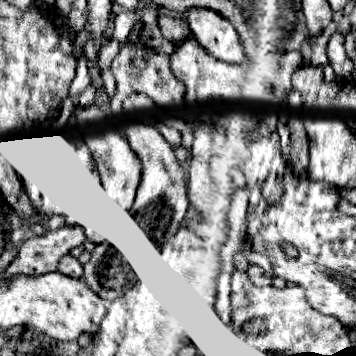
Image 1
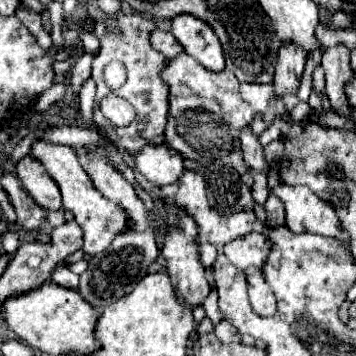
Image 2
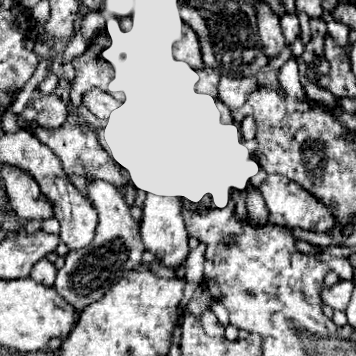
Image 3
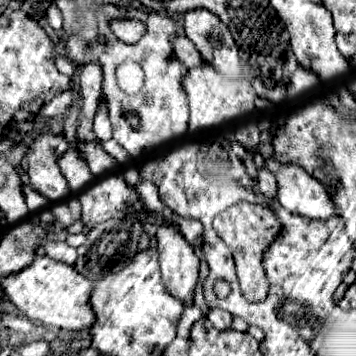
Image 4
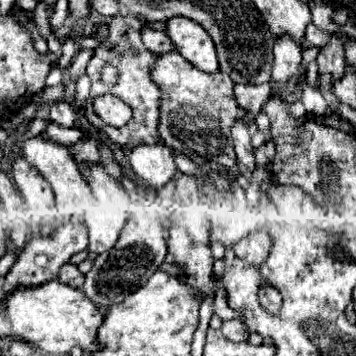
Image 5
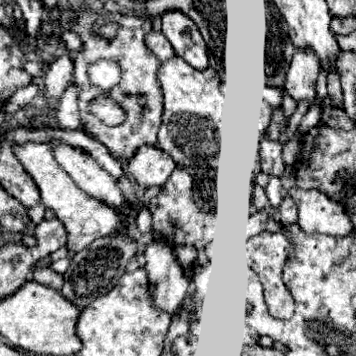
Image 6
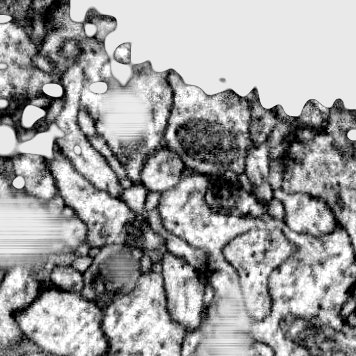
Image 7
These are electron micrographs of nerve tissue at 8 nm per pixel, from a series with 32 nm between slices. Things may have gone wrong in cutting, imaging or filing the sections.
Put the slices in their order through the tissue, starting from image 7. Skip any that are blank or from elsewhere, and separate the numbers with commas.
7, 4, 6, 2, 5, 1, 3

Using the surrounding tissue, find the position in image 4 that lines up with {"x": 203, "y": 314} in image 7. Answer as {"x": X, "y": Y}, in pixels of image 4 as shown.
{"x": 197, "y": 295}

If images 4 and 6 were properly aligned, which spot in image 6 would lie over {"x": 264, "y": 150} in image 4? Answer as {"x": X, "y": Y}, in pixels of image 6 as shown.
{"x": 288, "y": 182}

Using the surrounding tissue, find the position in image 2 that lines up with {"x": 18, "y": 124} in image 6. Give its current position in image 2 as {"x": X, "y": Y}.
{"x": 43, "y": 126}

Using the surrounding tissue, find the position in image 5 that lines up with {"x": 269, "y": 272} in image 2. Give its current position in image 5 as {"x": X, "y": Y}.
{"x": 276, "y": 271}

